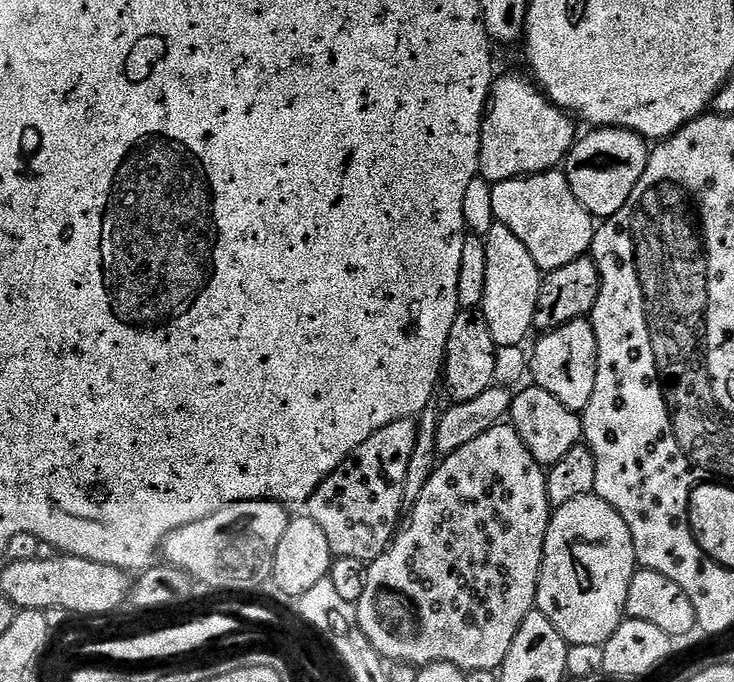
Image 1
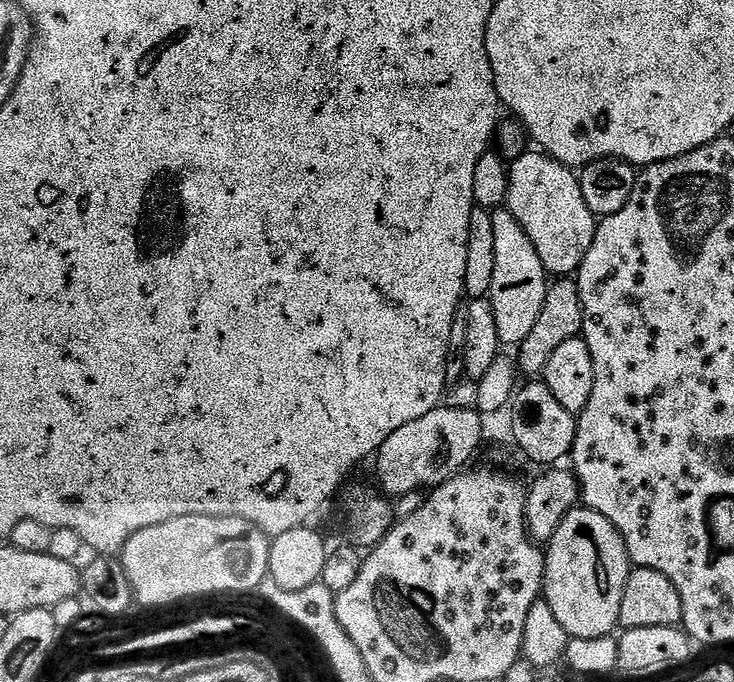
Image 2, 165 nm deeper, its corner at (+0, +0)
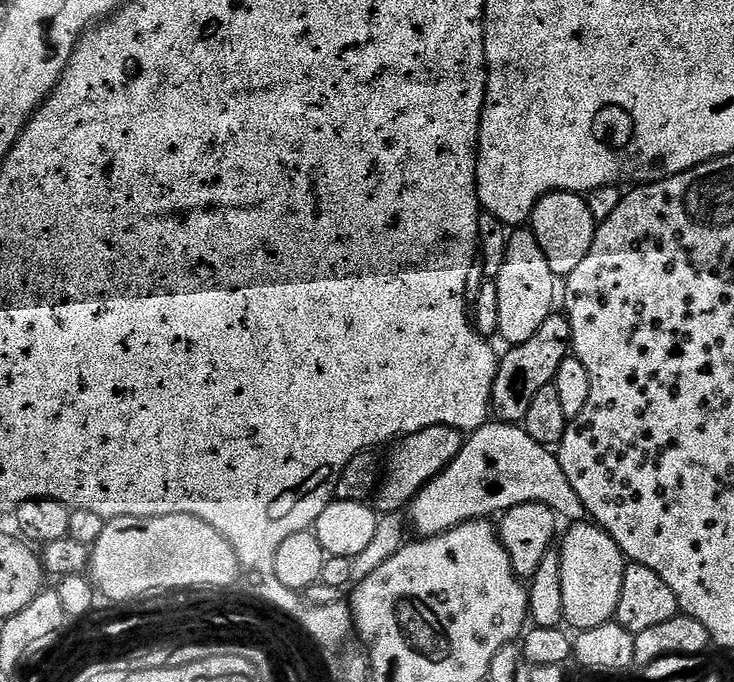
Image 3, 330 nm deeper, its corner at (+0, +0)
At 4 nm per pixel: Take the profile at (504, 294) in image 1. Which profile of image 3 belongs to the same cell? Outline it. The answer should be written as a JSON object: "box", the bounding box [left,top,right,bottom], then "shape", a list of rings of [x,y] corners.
{"box":[494,230,558,346],"shape":[[[516,230],[509,235],[508,249],[506,250],[506,262],[502,262],[502,270],[494,278],[498,286],[498,333],[499,339],[505,340],[505,345],[515,346],[522,342],[530,342],[534,334],[538,334],[542,322],[550,318],[554,311],[554,305],[558,300],[558,277],[550,270],[546,263],[546,254],[542,254],[542,246],[538,246],[538,238],[530,230]]]}

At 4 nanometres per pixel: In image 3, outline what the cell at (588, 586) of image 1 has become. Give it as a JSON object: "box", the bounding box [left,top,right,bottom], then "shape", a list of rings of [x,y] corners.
{"box":[558,522,626,632],"shape":[[[595,522],[573,523],[568,529],[558,544],[564,624],[569,629],[585,632],[615,617],[618,597],[622,595],[626,557],[614,538]]]}

